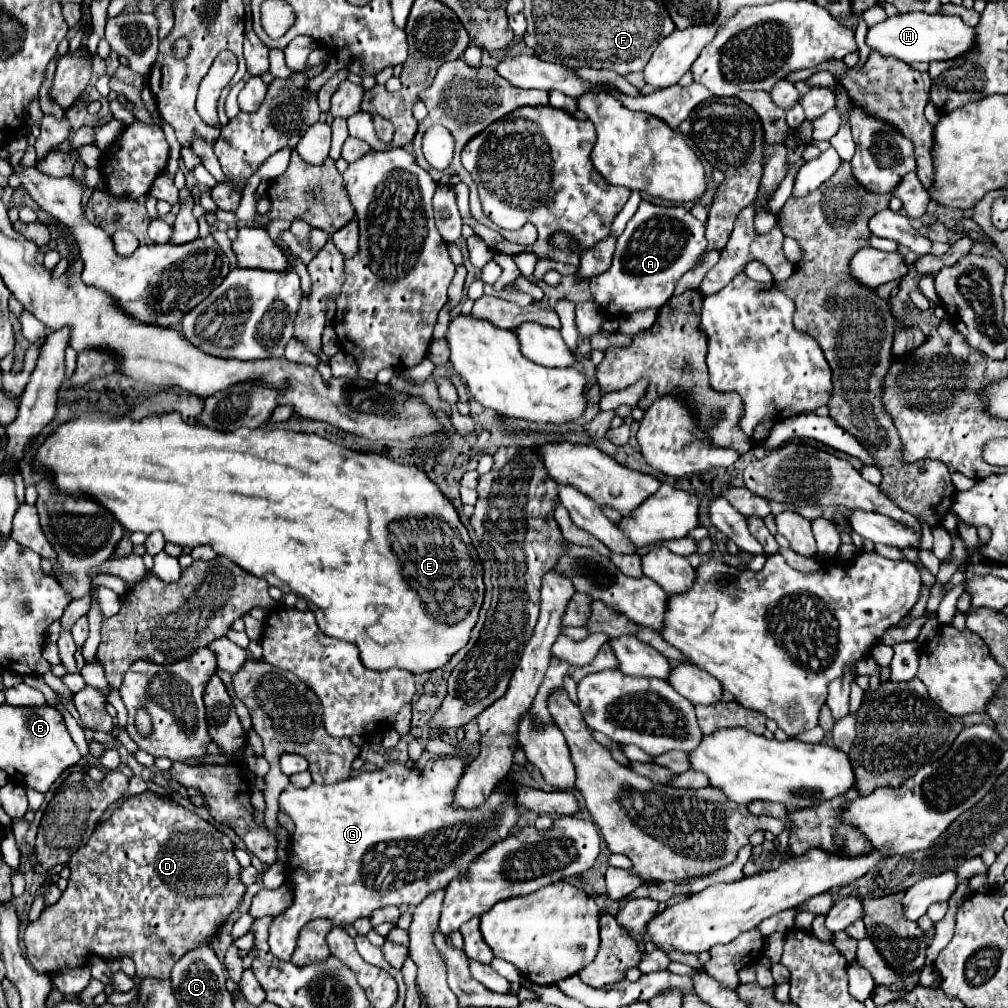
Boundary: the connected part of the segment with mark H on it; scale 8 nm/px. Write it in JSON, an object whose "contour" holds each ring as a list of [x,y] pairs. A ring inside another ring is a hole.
{"contour":[[[904,13],[888,17],[886,21],[870,27],[866,43],[870,49],[880,51],[882,55],[892,55],[904,63],[914,63],[914,61],[932,63],[932,61],[950,61],[972,51],[976,47],[976,31],[954,15]]]}

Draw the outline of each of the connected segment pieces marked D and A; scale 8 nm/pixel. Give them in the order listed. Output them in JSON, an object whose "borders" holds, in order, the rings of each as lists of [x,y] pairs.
{"borders":[[[[152,791],[124,799],[112,811],[110,819],[96,827],[90,841],[72,855],[68,867],[72,875],[60,901],[46,907],[24,931],[30,965],[48,975],[82,967],[90,955],[96,955],[100,959],[130,957],[136,963],[140,979],[168,979],[172,965],[186,951],[212,941],[218,929],[226,925],[230,913],[240,905],[246,891],[240,881],[242,867],[234,857],[230,837],[196,813]]],[[[642,201],[634,217],[628,221],[624,233],[616,239],[616,251],[612,257],[612,265],[608,271],[604,271],[598,277],[590,279],[590,291],[594,295],[594,301],[608,313],[626,317],[636,311],[648,309],[648,307],[662,307],[670,297],[678,283],[678,279],[690,271],[696,265],[696,259],[706,251],[706,237],[704,237],[704,225],[684,207],[658,207],[648,201]]]]}

